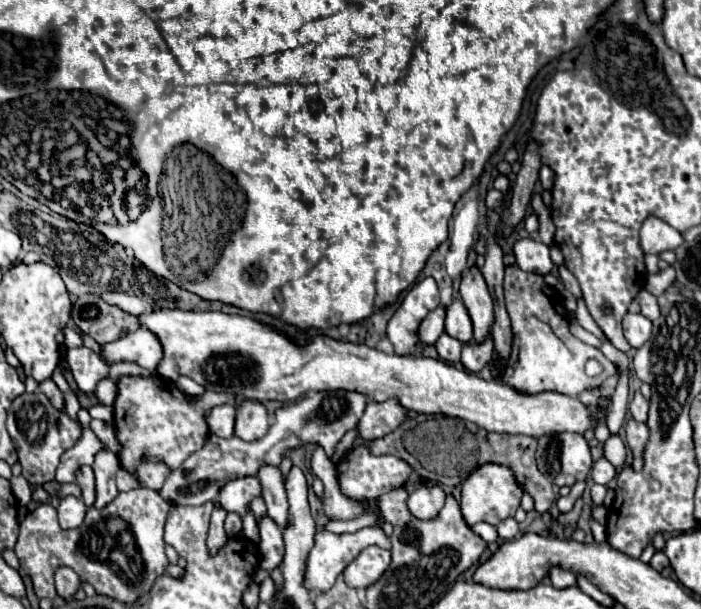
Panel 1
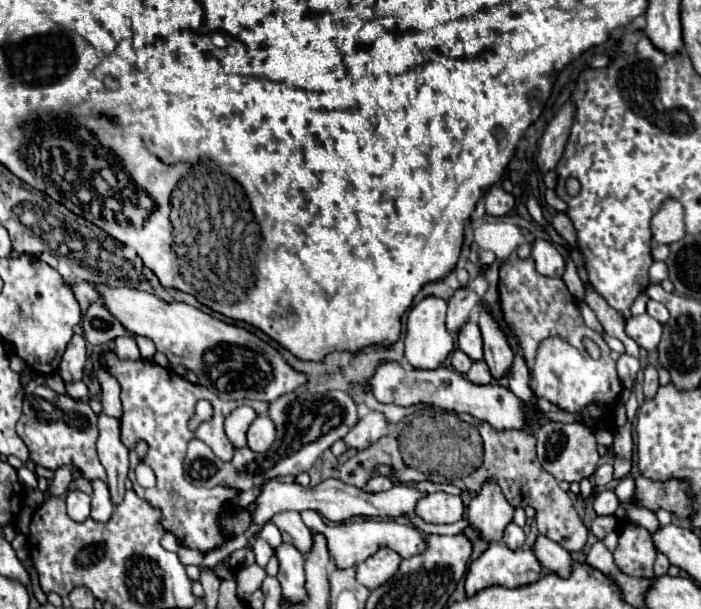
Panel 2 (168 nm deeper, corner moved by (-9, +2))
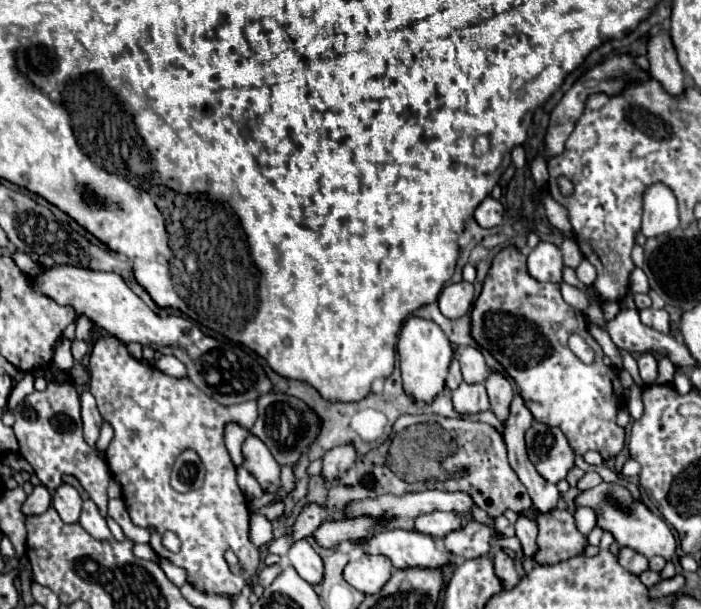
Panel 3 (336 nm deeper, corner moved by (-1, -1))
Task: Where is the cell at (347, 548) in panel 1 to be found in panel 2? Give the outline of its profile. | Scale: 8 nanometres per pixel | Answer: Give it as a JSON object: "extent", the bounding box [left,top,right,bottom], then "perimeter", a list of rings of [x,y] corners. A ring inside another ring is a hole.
{"extent":[300,510,425,569],"perimeter":[[[306,510],[300,513],[303,522],[310,529],[319,529],[327,541],[329,541],[329,555],[335,563],[337,569],[349,569],[355,567],[357,563],[365,561],[367,557],[371,557],[373,553],[377,553],[377,549],[381,547],[391,547],[393,551],[397,551],[401,557],[413,557],[417,553],[421,553],[421,549],[425,549],[425,541],[419,535],[417,529],[413,529],[411,525],[399,523],[399,521],[373,521],[373,519],[365,519],[365,521],[353,521],[353,523],[337,523],[337,525],[324,524],[318,512]]]}

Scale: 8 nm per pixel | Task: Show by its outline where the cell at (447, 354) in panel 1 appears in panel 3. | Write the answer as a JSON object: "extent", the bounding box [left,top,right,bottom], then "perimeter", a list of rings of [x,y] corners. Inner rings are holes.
{"extent":[447,360,463,390],"perimeter":[[[453,360],[451,368],[449,368],[449,376],[447,376],[447,388],[455,390],[461,382],[463,382],[463,376],[461,376],[461,370],[459,370],[459,362]]]}

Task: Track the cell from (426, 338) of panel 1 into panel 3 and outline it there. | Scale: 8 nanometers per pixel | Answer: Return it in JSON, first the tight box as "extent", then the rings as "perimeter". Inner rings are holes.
{"extent":[439,280,475,318],"perimeter":[[[461,280],[459,284],[451,284],[451,286],[443,288],[443,292],[439,296],[439,308],[441,308],[443,316],[447,316],[447,318],[461,318],[463,314],[469,312],[473,298],[475,298],[473,284]]]}

